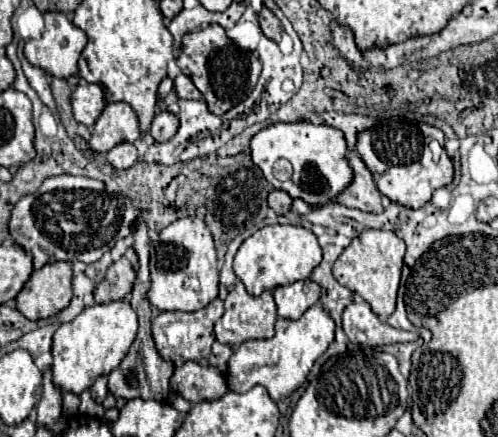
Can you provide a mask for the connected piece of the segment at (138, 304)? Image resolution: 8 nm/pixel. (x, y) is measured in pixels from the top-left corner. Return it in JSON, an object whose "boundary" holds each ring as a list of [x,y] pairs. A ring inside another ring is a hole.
{"boundary":[[[143,214],[137,216],[137,226],[133,226],[133,250],[139,256],[139,270],[137,270],[137,280],[131,292],[131,306],[139,316],[139,332],[135,342],[131,344],[129,352],[125,354],[125,358],[121,360],[121,364],[109,374],[109,392],[115,398],[125,398],[125,400],[133,400],[133,398],[141,398],[141,400],[157,400],[157,402],[165,402],[171,386],[169,380],[173,376],[173,364],[165,362],[153,342],[151,336],[151,304],[147,300],[147,290],[151,286],[149,282],[149,248],[151,248],[151,238],[147,232],[147,222],[143,218]]]}

